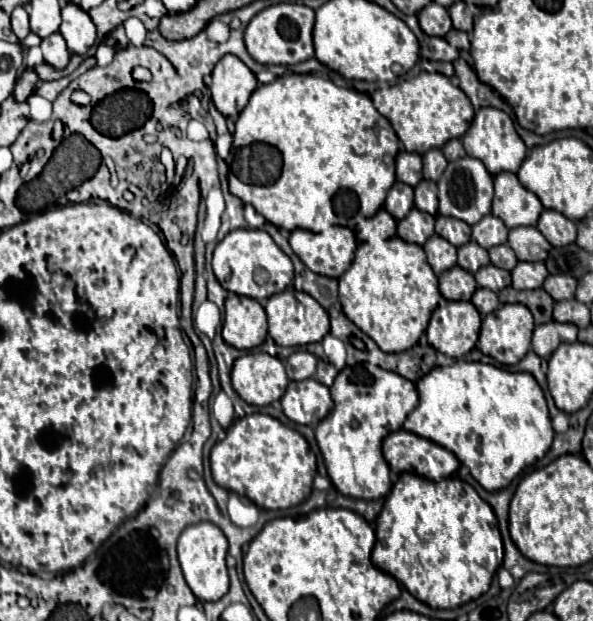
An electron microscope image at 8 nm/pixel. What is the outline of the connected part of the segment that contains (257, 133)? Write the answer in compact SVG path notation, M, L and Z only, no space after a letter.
M285 74L273 84L261 84L235 122L229 188L279 228L321 232L329 226L345 226L355 230L358 242L385 242L397 236L397 220L385 210L387 188L395 182L397 152L399 138L395 130L375 110L369 96L339 88L313 74Z

